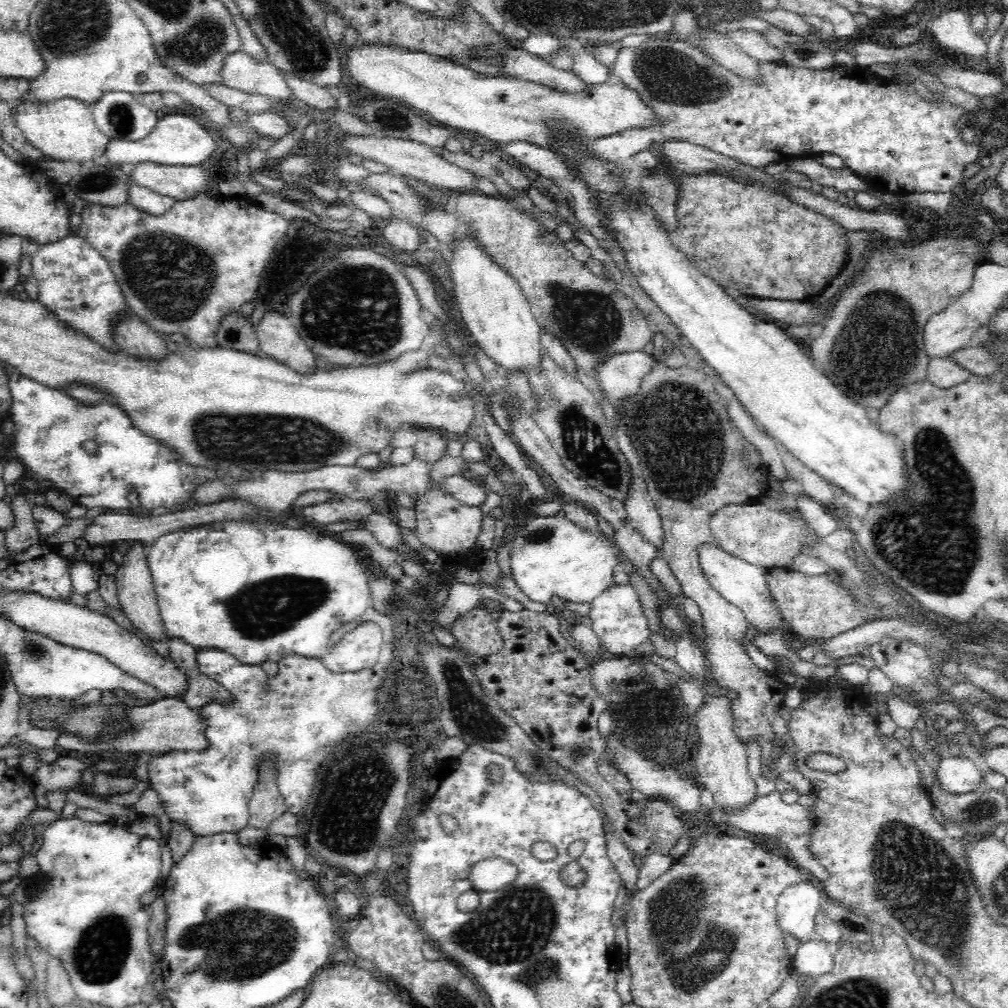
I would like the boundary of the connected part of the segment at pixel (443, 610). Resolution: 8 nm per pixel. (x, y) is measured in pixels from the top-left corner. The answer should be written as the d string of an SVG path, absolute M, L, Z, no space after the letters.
M452 577L446 604L436 607L434 617L440 626L448 627L458 616L465 614L472 607L492 600L500 602L509 612L525 609L516 596L506 596L488 583L481 581L480 584L466 584Z

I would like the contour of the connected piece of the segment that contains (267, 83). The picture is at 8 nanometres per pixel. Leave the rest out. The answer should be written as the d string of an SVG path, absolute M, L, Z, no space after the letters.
M242 50L226 58L222 75L230 89L269 96L284 104L294 103L292 89L280 69L272 63L256 64Z

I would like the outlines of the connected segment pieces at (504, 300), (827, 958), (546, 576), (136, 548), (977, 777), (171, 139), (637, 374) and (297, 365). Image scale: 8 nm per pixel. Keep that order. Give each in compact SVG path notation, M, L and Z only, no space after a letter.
M467 236L462 242L456 240L456 250L447 261L464 324L483 353L497 367L504 368L504 374L512 376L512 372L518 372L526 378L532 372L542 374L541 329L518 283L502 273Z
M817 937L802 942L794 956L793 966L799 974L811 976L811 980L815 976L829 973L833 967L832 946Z
M556 515L539 516L529 522L511 541L509 566L516 586L530 600L546 606L556 602L563 605L592 602L593 598L612 586L614 574L620 569L620 564L624 560L623 552L616 544L612 530L601 525L598 527L600 529L584 529L570 519L558 518Z
M138 539L128 540L128 548L122 554L122 564L117 568L114 578L118 601L120 601L120 606L126 617L130 619L136 629L148 635L150 640L152 638L158 640L158 638L166 638L166 635L164 635L164 629L162 629L162 619L158 615L158 603L155 600L151 570L147 563L147 547Z
M943 756L936 766L938 788L948 794L964 794L982 786L982 775L968 758Z
M170 114L160 120L154 131L144 141L116 141L109 143L106 157L111 164L136 166L144 162L152 162L165 166L198 166L207 162L215 152L215 139L212 134L198 124L198 120L182 114Z
M644 351L616 354L606 360L598 370L598 382L606 389L610 403L616 406L616 400L635 393L639 389L641 376L654 361L653 355Z
M265 312L255 333L260 349L268 357L278 360L302 376L316 374L316 358L310 354L288 317L276 312Z

